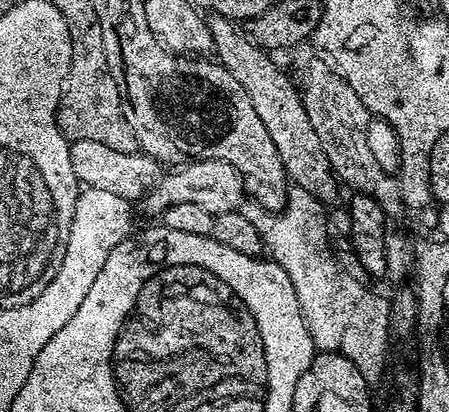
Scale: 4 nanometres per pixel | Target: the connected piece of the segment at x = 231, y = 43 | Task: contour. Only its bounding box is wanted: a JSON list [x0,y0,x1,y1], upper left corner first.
[210,16,342,204]

